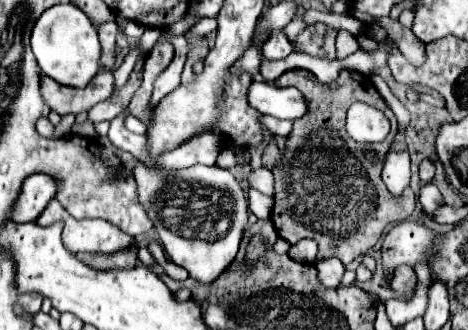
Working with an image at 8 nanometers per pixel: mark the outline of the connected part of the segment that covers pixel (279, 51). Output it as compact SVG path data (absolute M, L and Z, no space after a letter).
M273 30L269 40L263 44L263 54L269 58L269 60L277 60L277 58L285 58L293 52L291 48L291 42L287 38L287 34L283 30Z

